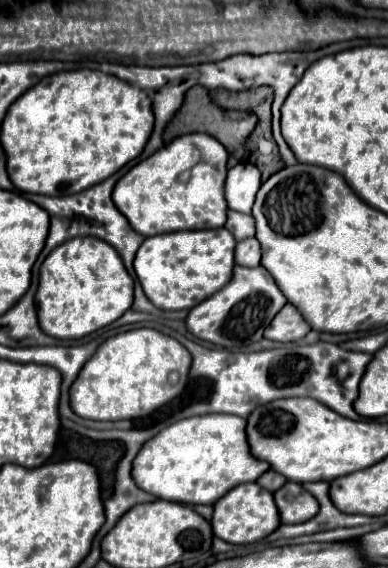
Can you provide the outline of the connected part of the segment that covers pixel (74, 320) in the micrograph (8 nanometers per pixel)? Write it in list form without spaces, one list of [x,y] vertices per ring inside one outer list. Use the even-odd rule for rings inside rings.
[[[71,238],[69,242],[57,246],[53,254],[41,266],[41,280],[37,290],[37,314],[39,326],[45,334],[59,340],[77,340],[83,338],[117,318],[121,318],[133,304],[133,278],[123,266],[117,250],[99,238]]]

